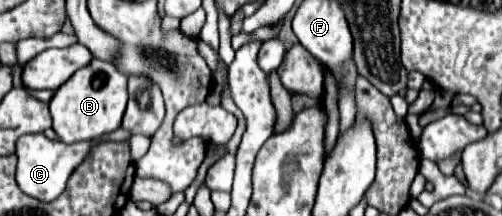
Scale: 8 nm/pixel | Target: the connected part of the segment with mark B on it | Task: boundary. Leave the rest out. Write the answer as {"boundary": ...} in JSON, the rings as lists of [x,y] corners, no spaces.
{"boundary":[[[92,60],[88,66],[78,70],[70,82],[64,82],[50,100],[52,128],[58,138],[66,144],[98,140],[104,134],[114,132],[122,124],[126,110],[128,92],[126,92],[126,74],[122,74],[112,62]]]}

